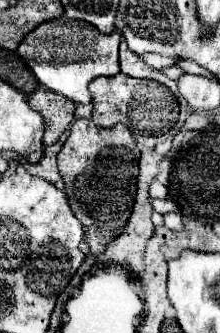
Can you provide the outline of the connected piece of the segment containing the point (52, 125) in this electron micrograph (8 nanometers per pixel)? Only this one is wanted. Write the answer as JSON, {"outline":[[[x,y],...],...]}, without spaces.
{"outline":[[[35,91],[29,95],[29,105],[45,119],[45,145],[57,143],[63,131],[69,129],[69,125],[73,123],[75,103],[63,95],[57,95],[53,91]]]}

